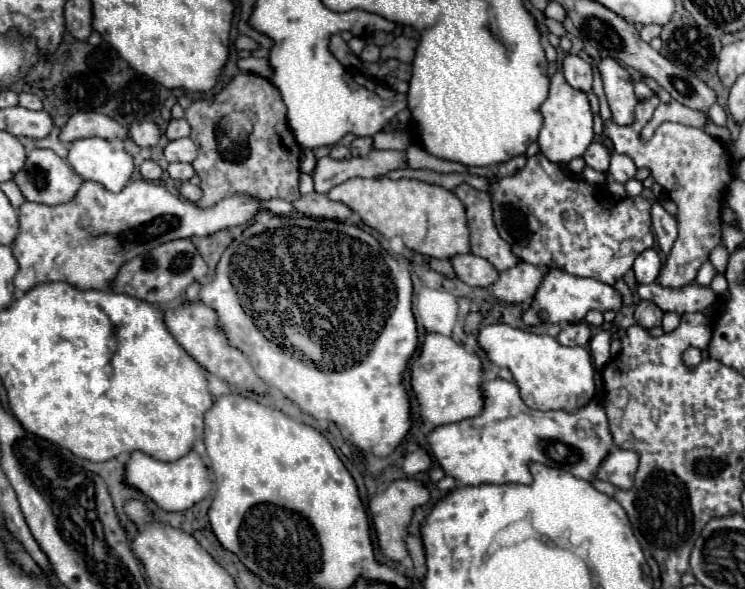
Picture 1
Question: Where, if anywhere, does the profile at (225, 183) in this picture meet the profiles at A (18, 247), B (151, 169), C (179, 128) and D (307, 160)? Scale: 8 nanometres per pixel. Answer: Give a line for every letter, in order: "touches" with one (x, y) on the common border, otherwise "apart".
A: touches (244, 194)
B: apart
C: touches (189, 125)
D: touches (299, 160)

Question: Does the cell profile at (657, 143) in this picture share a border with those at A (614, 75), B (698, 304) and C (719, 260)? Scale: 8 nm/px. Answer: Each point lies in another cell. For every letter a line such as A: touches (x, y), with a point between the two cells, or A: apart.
A: touches (626, 124)
B: touches (674, 287)
C: touches (711, 251)

